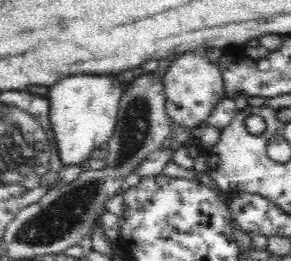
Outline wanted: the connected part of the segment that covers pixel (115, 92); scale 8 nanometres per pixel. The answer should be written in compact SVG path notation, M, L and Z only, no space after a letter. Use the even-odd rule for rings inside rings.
M104 73L102 76L79 74L65 77L49 87L50 122L64 167L82 163L113 135L119 103L127 85L128 82L123 82L118 74Z

